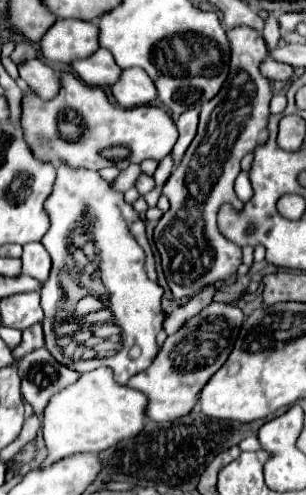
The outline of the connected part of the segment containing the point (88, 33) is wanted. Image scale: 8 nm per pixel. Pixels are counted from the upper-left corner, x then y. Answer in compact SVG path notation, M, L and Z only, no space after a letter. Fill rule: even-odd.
M58 19L40 39L40 55L52 63L70 65L98 49L98 27L80 19Z

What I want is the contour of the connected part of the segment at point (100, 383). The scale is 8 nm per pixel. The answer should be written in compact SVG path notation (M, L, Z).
M108 367L82 373L80 379L64 391L58 391L48 401L48 407L42 415L42 433L48 449L48 463L76 455L76 453L96 453L116 445L126 437L140 433L146 417L146 395L124 385L116 385L112 371Z

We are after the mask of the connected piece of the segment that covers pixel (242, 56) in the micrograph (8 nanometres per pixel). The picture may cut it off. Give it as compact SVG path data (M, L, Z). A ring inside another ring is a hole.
M234 27L226 31L230 41L230 73L220 93L204 103L200 111L198 133L184 153L180 165L172 171L170 179L162 187L162 193L170 199L170 209L162 215L154 229L154 243L162 257L162 269L166 281L172 281L172 295L182 299L194 295L216 281L226 281L236 275L242 263L242 249L226 241L216 225L216 211L222 203L232 203L242 209L244 203L234 193L234 179L240 173L240 159L244 153L256 149L260 141L268 139L268 115L272 87L266 77L260 75L258 65L266 59L266 43L260 31L252 27ZM220 157L228 157L220 173Z

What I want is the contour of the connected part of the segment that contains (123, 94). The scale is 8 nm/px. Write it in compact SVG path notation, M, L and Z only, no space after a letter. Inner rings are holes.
M130 67L124 69L120 79L110 87L112 97L120 107L148 105L156 99L156 87L144 69Z

